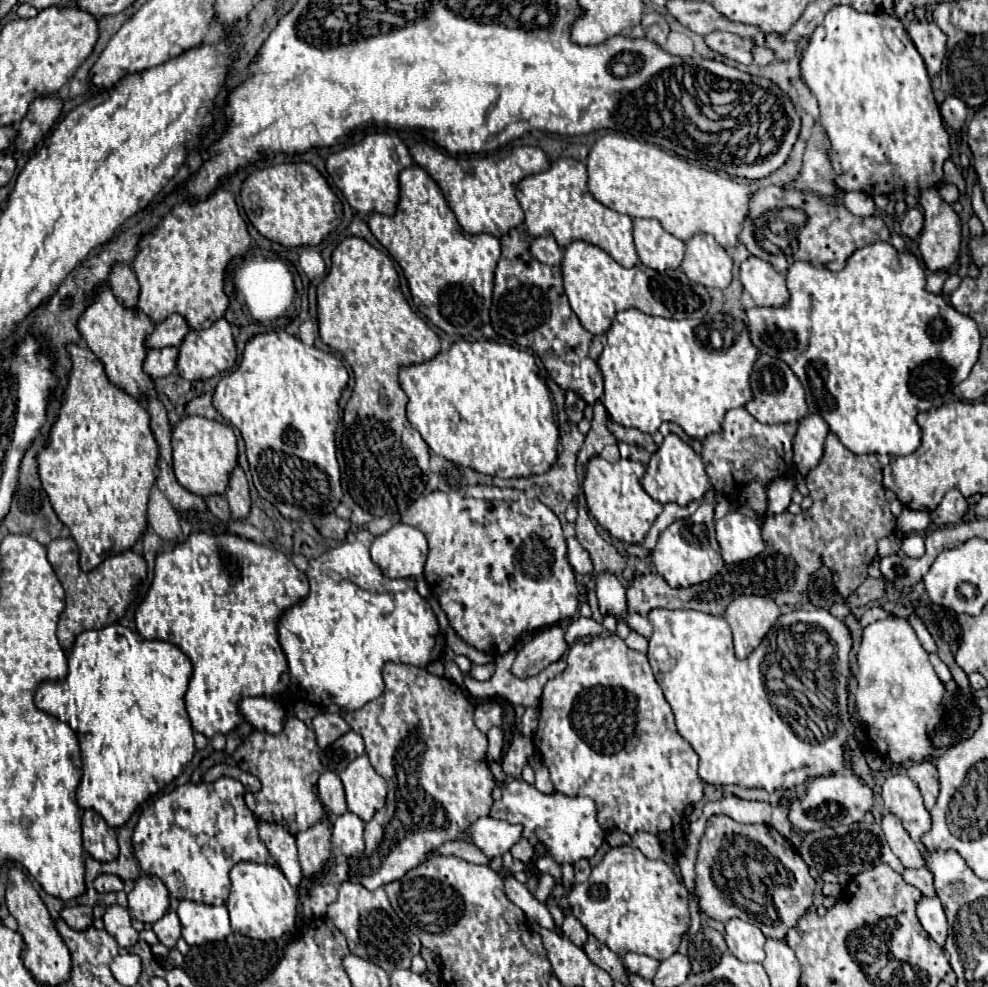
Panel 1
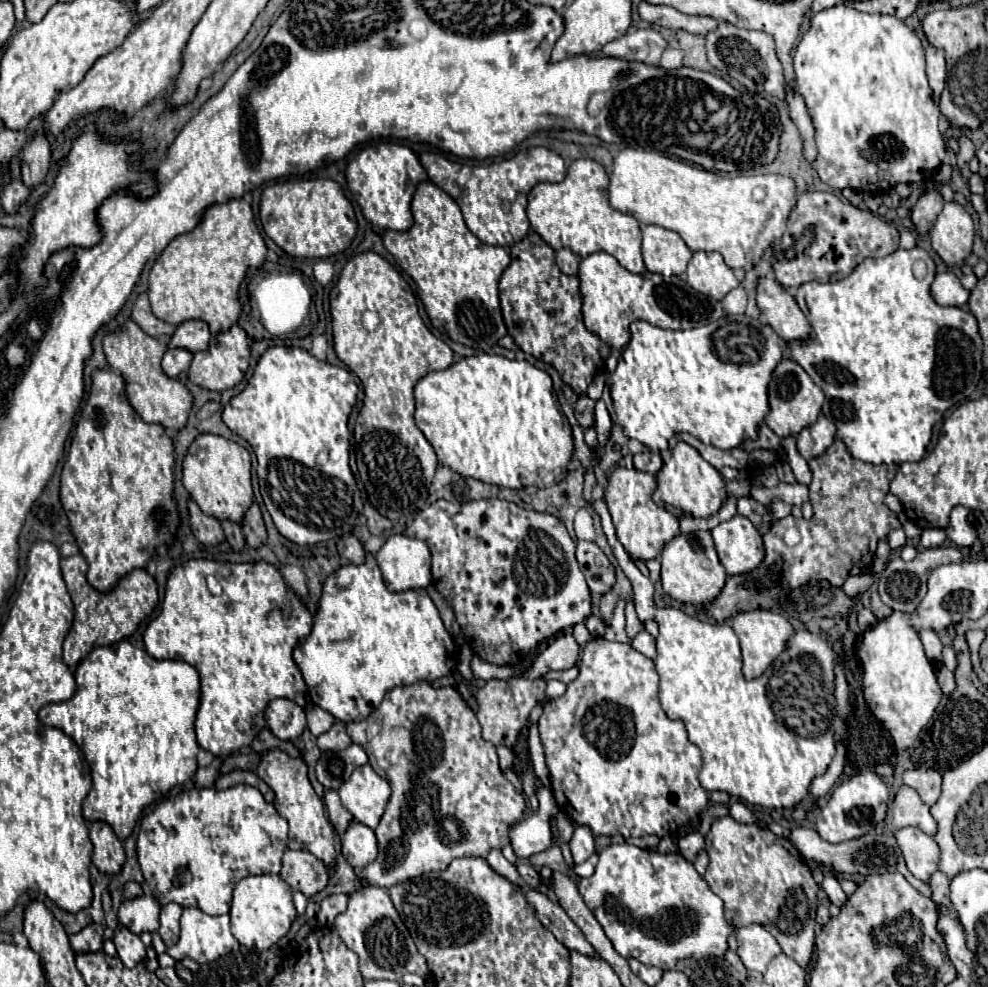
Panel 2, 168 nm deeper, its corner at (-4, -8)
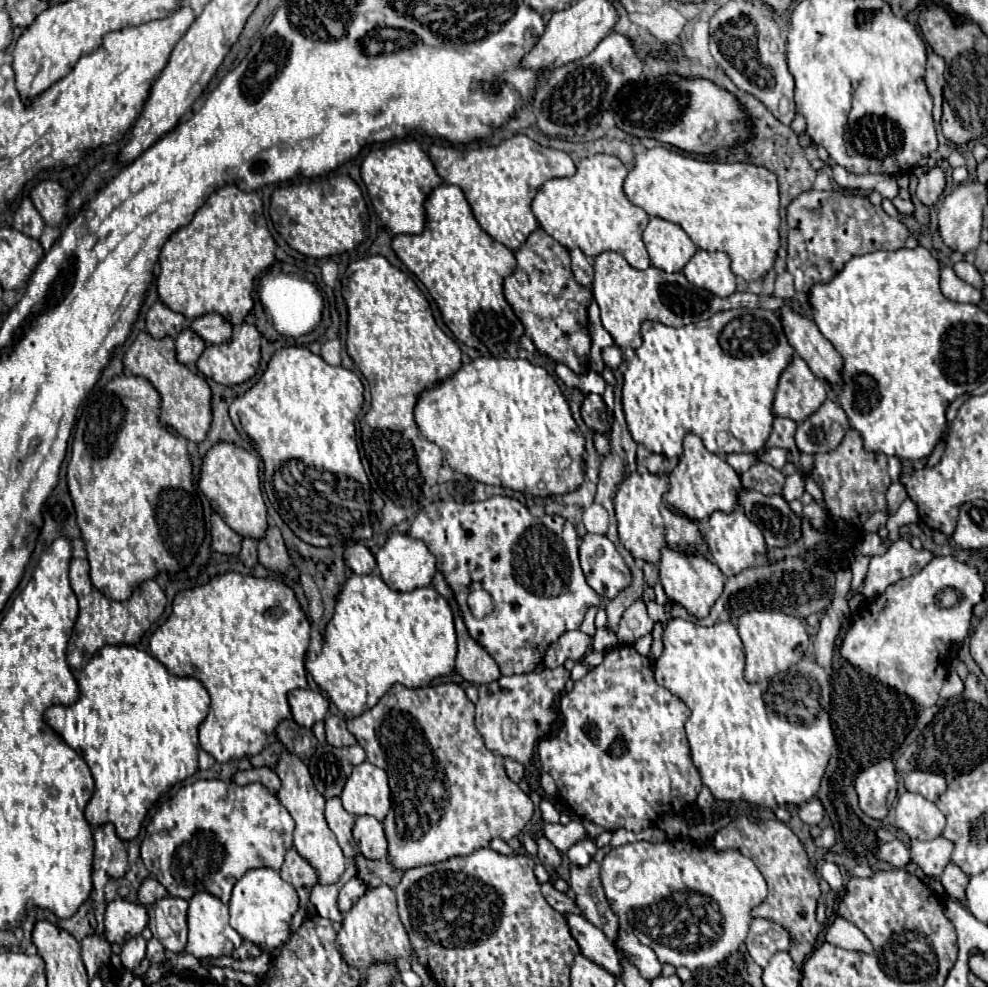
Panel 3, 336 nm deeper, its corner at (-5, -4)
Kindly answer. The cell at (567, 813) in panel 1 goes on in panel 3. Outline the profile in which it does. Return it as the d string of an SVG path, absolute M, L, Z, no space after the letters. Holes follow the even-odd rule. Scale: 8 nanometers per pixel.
M582 839L582 841L574 843L574 845L568 849L566 855L568 855L568 859L570 859L572 865L584 867L584 865L588 865L588 863L592 861L594 853L596 853L594 841L592 841L592 839Z

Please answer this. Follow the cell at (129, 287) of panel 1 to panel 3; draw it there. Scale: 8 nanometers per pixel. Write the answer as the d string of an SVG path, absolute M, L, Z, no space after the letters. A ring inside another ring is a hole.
M156 301L146 313L146 329L154 339L160 339L164 335L170 335L176 339L180 335L180 331L184 331L186 327L188 327L186 317L180 313L174 313L170 307L166 307L160 301Z

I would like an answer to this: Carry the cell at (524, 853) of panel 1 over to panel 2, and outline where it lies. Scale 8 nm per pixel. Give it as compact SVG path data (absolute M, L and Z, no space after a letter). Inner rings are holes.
M553 845L549 851L543 851L541 855L533 855L529 861L531 861L535 867L549 865L549 869L559 871L559 873L563 873L563 875L569 875L569 877L577 879L577 875L573 873L573 867L569 867L569 865L567 865L567 861L563 859L559 845Z

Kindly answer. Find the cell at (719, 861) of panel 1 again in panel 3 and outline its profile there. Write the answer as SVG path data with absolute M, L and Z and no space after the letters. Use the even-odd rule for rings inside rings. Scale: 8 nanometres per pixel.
M736 817L730 825L722 827L714 839L712 847L716 851L738 849L742 855L754 861L758 871L764 875L768 885L768 897L754 907L752 917L764 917L782 925L790 933L790 957L798 967L814 951L816 937L820 933L820 923L816 921L816 901L820 897L820 887L810 867L804 845L796 833L782 821L748 821L746 817Z

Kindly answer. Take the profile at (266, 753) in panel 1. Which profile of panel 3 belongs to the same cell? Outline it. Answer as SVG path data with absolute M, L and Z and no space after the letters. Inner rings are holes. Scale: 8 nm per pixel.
M284 751L274 767L276 775L282 781L282 789L278 791L278 799L280 803L288 809L288 813L292 815L296 829L294 829L294 847L296 851L310 861L310 865L318 871L320 875L320 883L336 883L340 879L340 875L346 869L346 859L342 855L342 849L336 841L336 835L328 829L326 819L324 819L324 803L326 799L316 791L308 767L292 753Z

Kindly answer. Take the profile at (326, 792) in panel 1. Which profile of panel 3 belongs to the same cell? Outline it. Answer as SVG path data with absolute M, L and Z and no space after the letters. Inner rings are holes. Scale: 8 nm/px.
M334 797L334 799L328 799L326 801L326 823L328 827L332 829L332 833L336 835L338 839L338 845L342 847L344 851L344 857L348 861L354 859L354 855L358 853L358 845L356 841L352 839L352 827L354 827L354 815L350 815L342 803L340 803L340 797Z

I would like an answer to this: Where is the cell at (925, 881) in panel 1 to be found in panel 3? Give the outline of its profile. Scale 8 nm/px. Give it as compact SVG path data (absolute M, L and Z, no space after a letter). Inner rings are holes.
M948 863L944 873L940 875L940 883L944 885L944 889L950 897L964 903L964 889L966 889L966 883L968 883L968 875L958 865Z

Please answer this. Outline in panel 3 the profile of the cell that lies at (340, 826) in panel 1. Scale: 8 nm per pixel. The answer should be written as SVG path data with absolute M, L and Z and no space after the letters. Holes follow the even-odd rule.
M368 815L356 817L352 833L358 843L360 855L364 855L366 859L384 859L386 857L388 843L386 843L380 821L376 821L374 817L368 817Z

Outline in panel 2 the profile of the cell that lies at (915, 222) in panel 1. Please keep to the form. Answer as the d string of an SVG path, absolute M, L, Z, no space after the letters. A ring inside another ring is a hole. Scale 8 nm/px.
M929 189L917 199L915 207L911 209L911 217L921 235L933 227L937 215L941 213L941 207L943 207L943 197L939 189Z

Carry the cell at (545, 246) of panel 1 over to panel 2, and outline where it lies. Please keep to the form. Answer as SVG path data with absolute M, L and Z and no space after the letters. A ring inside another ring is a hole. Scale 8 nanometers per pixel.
M559 249L557 251L557 265L565 275L577 275L579 273L579 257L571 249Z

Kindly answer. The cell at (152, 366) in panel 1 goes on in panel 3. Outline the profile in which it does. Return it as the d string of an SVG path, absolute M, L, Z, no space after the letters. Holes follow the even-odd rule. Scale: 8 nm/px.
M184 329L178 337L176 337L176 359L182 365L192 365L198 361L198 357L204 351L204 341L192 333L190 329Z

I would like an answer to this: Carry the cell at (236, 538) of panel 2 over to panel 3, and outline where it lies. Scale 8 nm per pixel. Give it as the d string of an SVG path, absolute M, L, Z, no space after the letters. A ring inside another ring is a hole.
M242 537L242 549L240 549L240 561L246 565L246 567L254 567L258 563L258 557L256 557L256 541L250 539L250 537Z

